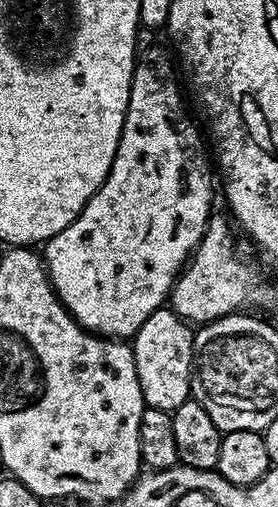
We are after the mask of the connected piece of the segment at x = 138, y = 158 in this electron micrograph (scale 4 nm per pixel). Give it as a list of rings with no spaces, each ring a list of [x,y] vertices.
[[[155,46],[144,52],[137,63],[133,65],[127,114],[111,170],[99,186],[99,190],[85,203],[78,216],[62,232],[52,236],[43,245],[45,270],[49,274],[49,280],[53,283],[54,292],[61,299],[62,306],[73,315],[73,319],[82,328],[106,338],[128,341],[137,333],[139,326],[143,326],[143,322],[147,322],[147,318],[151,318],[151,314],[155,314],[155,310],[159,310],[170,299],[173,284],[180,276],[182,268],[189,263],[190,256],[193,255],[193,251],[207,230],[209,217],[215,212],[215,208],[213,208],[213,172],[209,169],[208,158],[205,157],[205,144],[201,141],[201,136],[197,133],[197,128],[193,125],[188,110],[185,109],[185,100],[181,97],[181,88],[177,85],[176,74],[173,73],[175,60],[170,53],[169,56],[161,49],[161,46]]]

